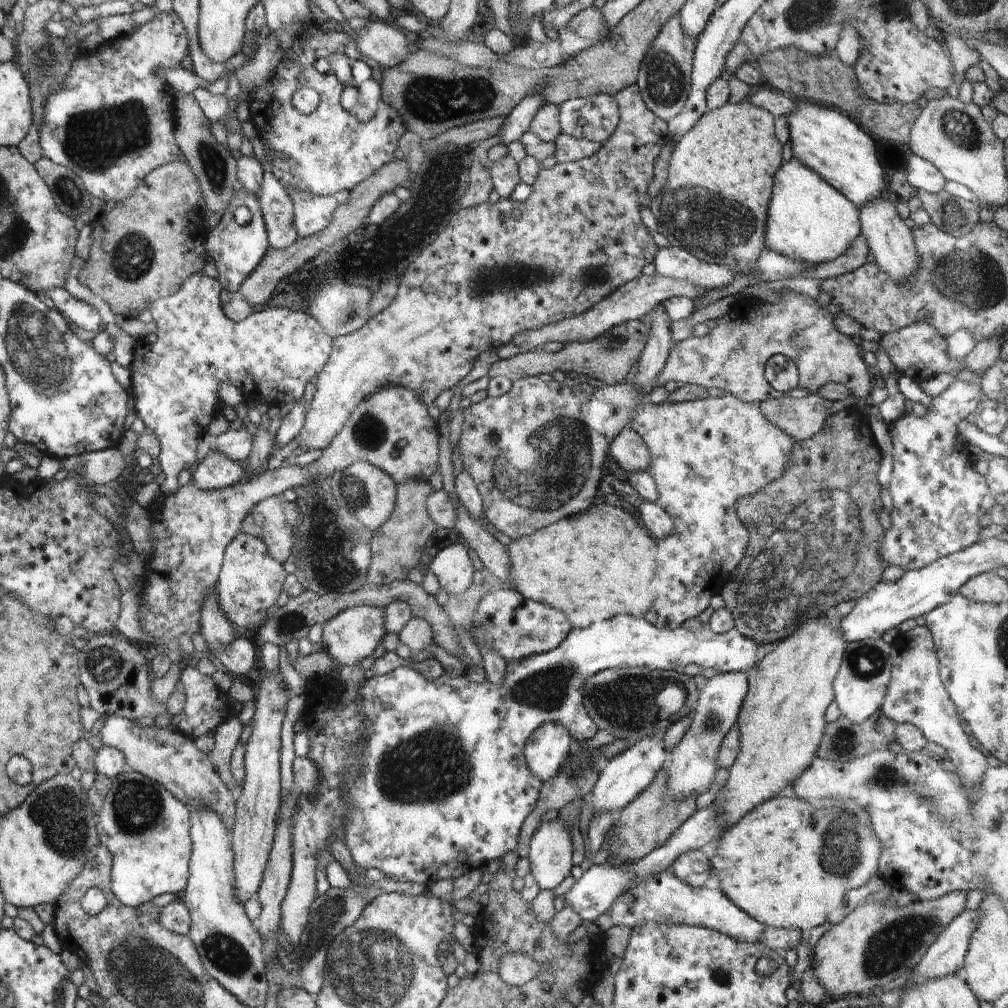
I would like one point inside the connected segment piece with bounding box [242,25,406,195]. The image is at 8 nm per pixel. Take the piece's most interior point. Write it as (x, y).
(323, 152)

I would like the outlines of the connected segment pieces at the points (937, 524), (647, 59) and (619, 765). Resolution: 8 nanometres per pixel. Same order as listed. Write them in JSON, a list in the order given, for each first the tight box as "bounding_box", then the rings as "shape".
[{"bounding_box":[878,377,998,572],"shape":[[[959,377],[942,394],[934,397],[932,407],[926,416],[917,417],[911,413],[902,415],[889,424],[893,442],[894,469],[888,484],[892,497],[890,512],[891,526],[885,530],[878,552],[880,558],[892,567],[902,568],[904,572],[915,571],[932,564],[935,560],[972,546],[980,536],[980,518],[998,504],[996,493],[987,485],[986,477],[972,469],[977,457],[970,456],[966,441],[959,437],[956,424],[973,414],[980,402],[982,390],[974,379]]]},{"bounding_box":[635,15,697,122],"shape":[[[674,15],[661,28],[642,59],[635,83],[638,85],[648,110],[664,122],[670,122],[678,116],[687,101],[691,91],[693,54],[696,43],[697,39],[692,38],[684,30],[680,15]]]},{"bounding_box":[589,734,666,813],"shape":[[[663,734],[647,736],[622,754],[612,757],[602,764],[597,781],[589,796],[593,802],[594,813],[600,812],[602,809],[619,812],[627,804],[630,804],[630,801],[634,800],[662,769],[662,764],[666,760],[666,752]]]}]

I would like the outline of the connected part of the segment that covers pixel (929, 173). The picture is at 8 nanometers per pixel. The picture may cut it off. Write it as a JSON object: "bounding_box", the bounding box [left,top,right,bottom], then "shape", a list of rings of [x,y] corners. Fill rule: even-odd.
{"bounding_box":[906,155,946,193],"shape":[[[913,155],[906,164],[906,178],[919,191],[939,193],[945,188],[946,179],[927,159]]]}

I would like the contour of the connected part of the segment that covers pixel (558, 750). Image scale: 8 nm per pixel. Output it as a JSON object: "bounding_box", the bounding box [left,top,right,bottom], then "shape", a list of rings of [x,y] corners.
{"bounding_box":[526,722,570,782],"shape":[[[557,722],[541,724],[526,739],[527,768],[544,782],[554,778],[569,755],[570,731]]]}

